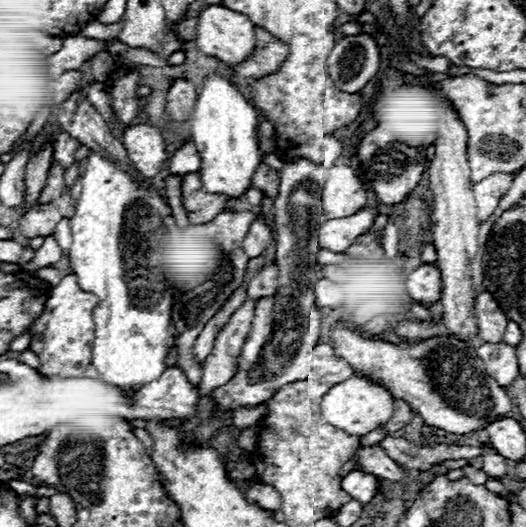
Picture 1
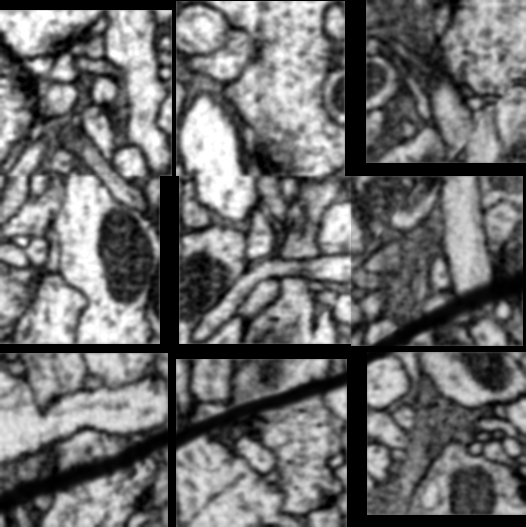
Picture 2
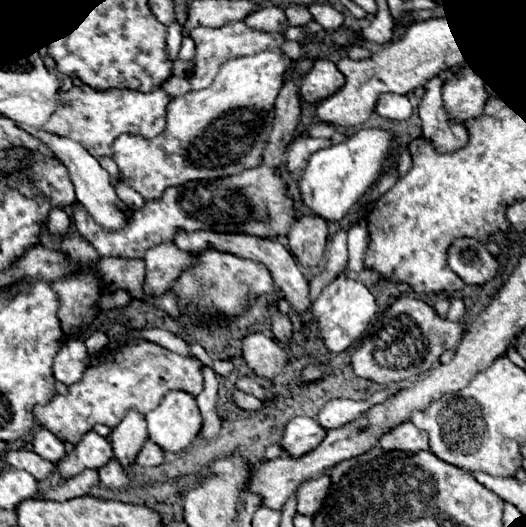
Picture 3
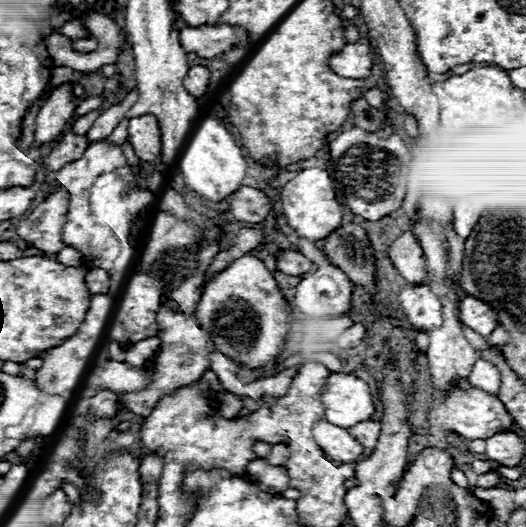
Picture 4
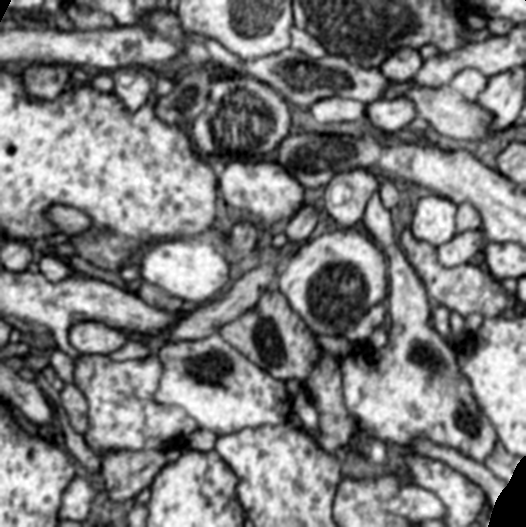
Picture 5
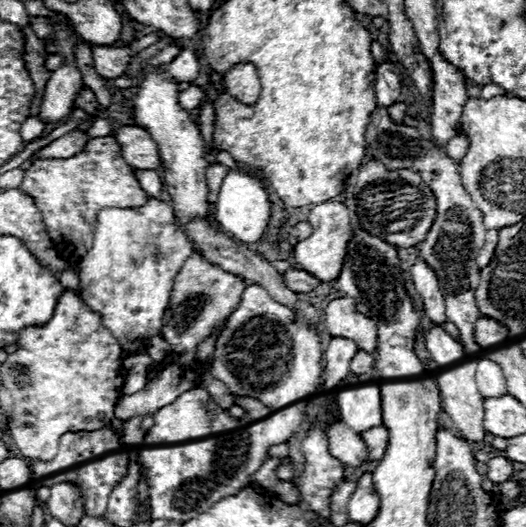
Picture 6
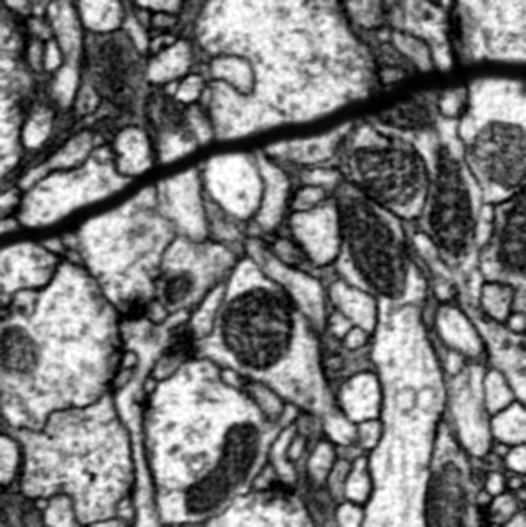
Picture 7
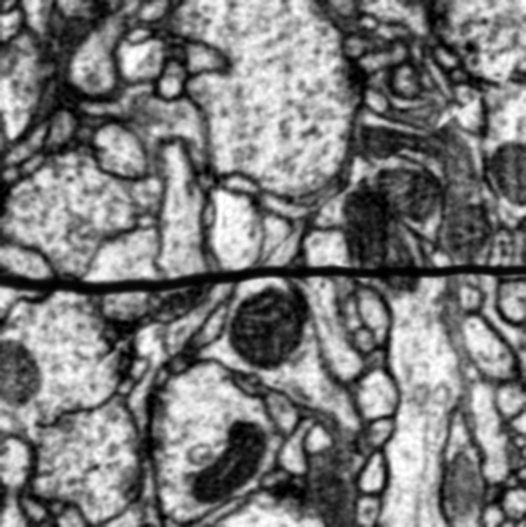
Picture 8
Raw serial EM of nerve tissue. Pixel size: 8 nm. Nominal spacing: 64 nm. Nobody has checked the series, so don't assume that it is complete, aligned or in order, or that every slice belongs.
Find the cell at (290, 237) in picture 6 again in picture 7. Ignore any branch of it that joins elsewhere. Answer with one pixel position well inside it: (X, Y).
(303, 201)

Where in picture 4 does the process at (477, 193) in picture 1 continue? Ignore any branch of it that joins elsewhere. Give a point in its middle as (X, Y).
(467, 212)

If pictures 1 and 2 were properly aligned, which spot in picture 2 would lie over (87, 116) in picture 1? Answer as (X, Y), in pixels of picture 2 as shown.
(79, 136)

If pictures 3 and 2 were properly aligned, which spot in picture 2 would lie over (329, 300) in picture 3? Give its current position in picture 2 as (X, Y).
(322, 243)

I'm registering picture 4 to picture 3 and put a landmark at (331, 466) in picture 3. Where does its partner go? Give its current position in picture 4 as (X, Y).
(459, 288)

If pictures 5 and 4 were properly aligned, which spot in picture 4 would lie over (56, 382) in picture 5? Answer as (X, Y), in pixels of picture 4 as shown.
(87, 121)

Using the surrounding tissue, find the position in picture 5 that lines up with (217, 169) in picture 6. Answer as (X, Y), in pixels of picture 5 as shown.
(143, 283)

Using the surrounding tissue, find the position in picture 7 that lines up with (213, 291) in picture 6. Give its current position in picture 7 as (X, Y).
(205, 263)

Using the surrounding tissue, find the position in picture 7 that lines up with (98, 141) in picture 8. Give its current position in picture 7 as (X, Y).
(115, 145)

